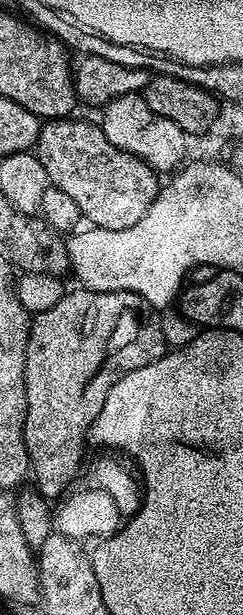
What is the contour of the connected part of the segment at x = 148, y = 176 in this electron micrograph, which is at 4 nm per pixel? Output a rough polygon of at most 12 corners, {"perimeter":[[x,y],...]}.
{"perimeter":[[50,119],[34,153],[91,226],[130,229],[162,186],[103,126]]}

